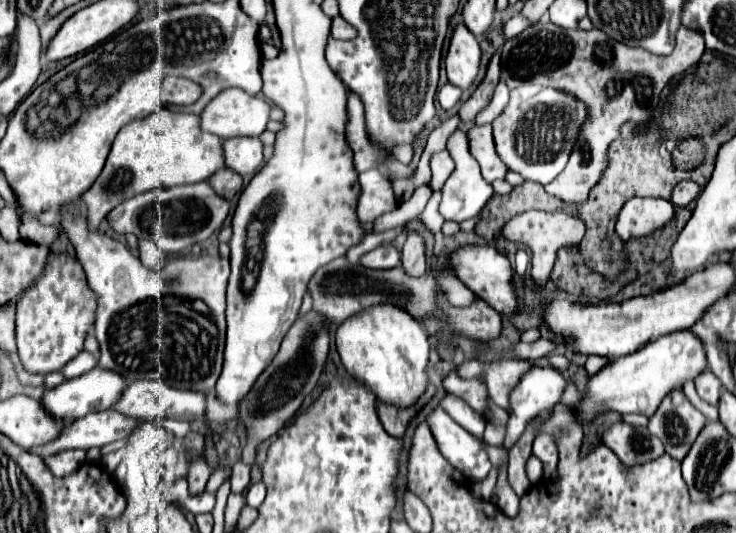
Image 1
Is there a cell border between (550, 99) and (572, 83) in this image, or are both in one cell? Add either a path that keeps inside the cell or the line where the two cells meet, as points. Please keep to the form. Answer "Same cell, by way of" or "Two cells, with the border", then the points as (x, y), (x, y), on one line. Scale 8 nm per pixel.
Two cells, with the border (511, 91), (522, 84), (534, 83), (535, 85), (561, 90), (579, 98), (587, 106), (587, 121), (580, 128), (573, 149)

